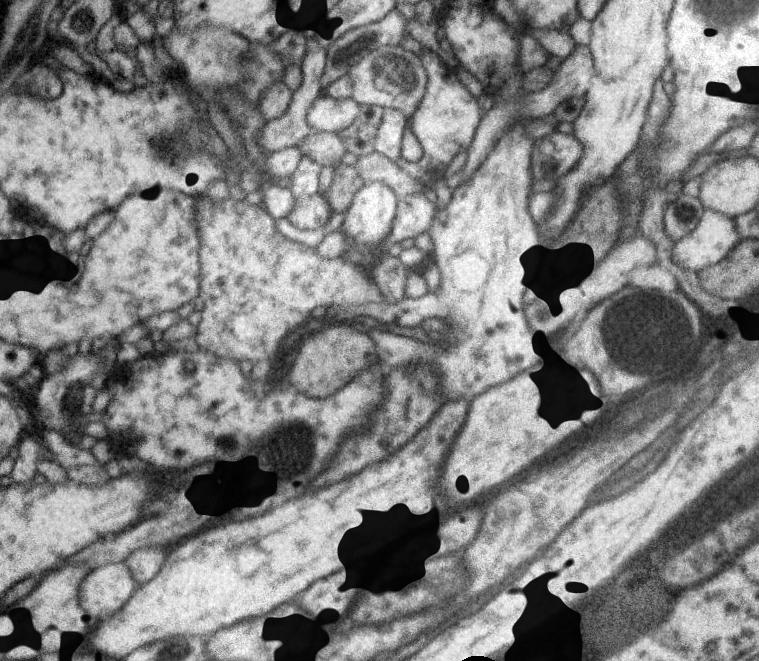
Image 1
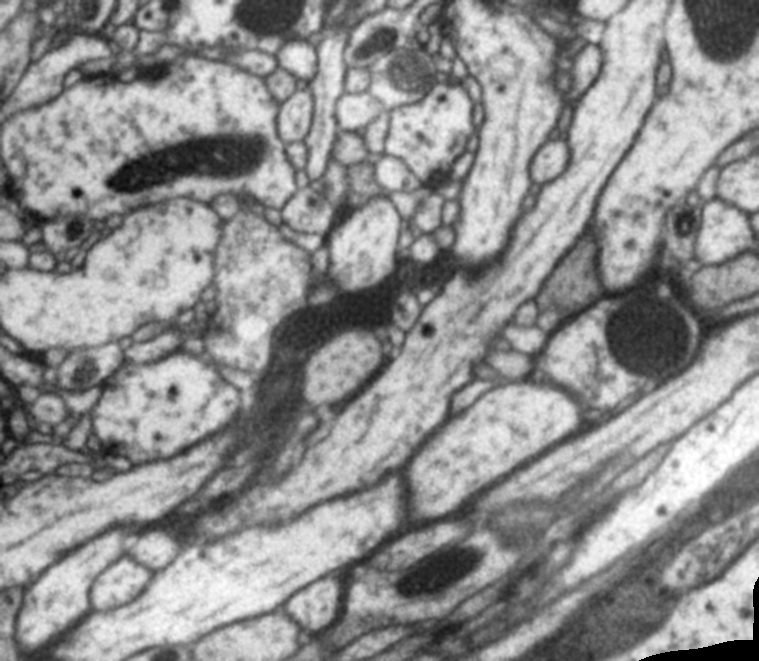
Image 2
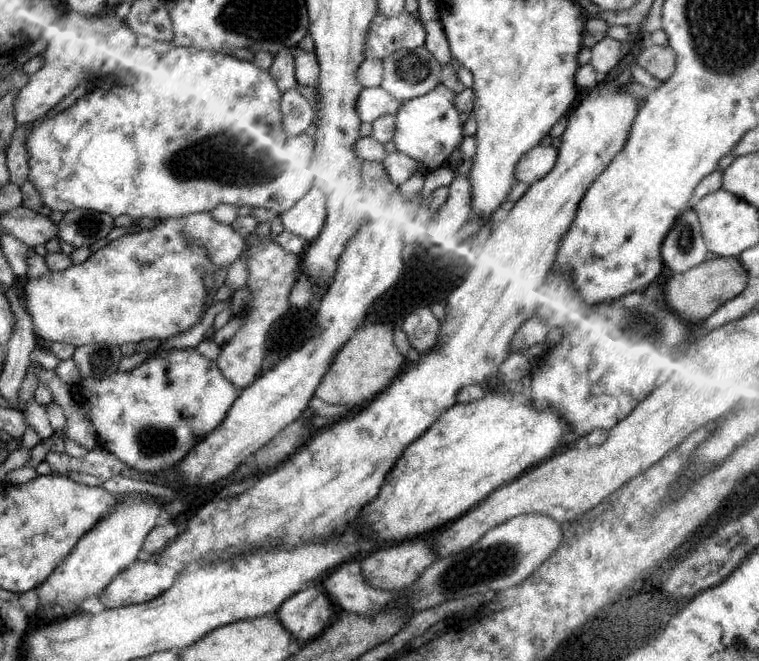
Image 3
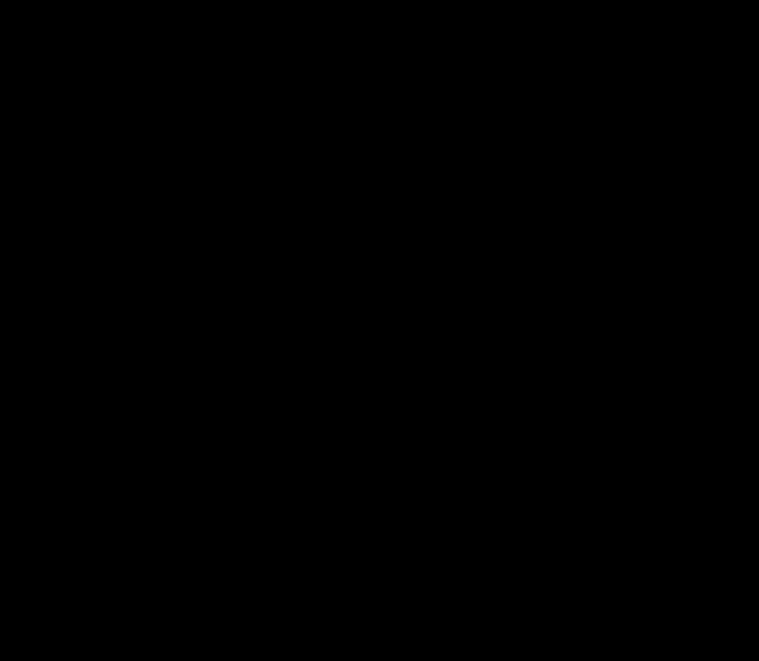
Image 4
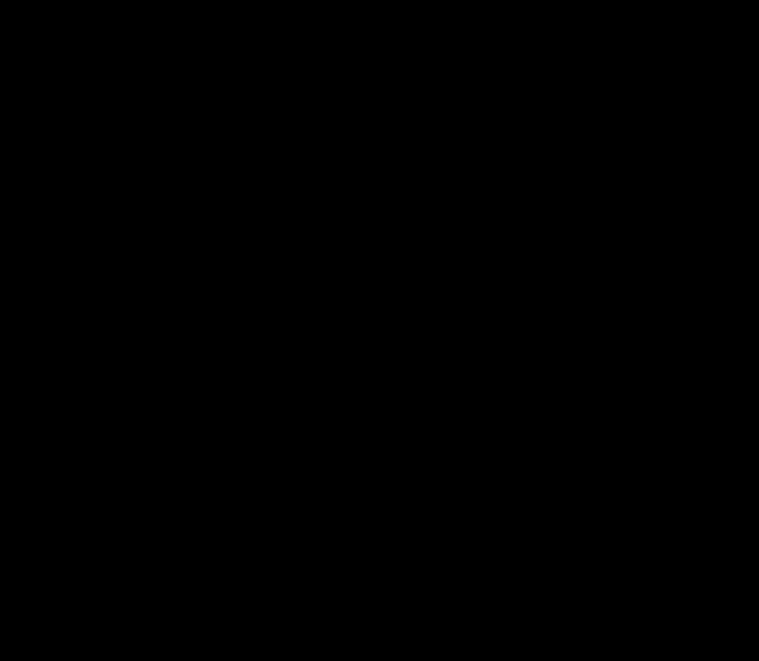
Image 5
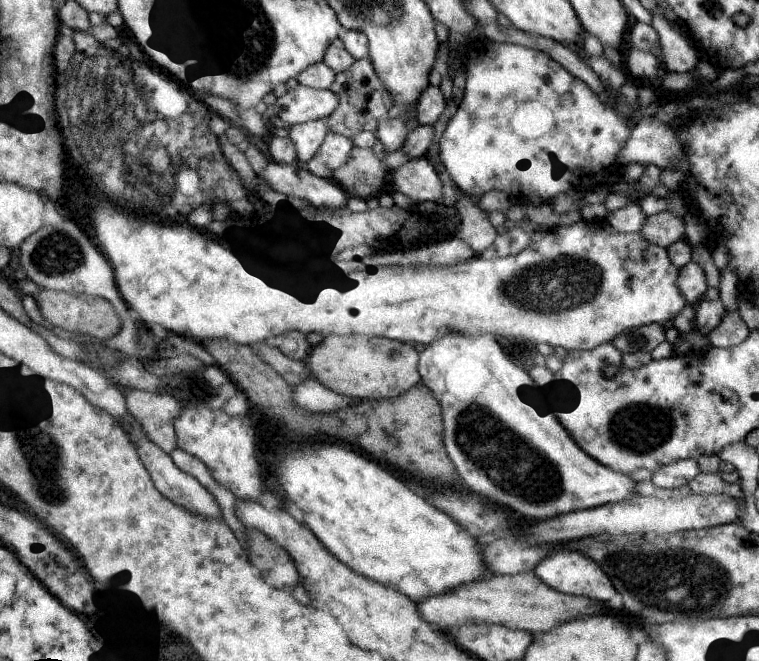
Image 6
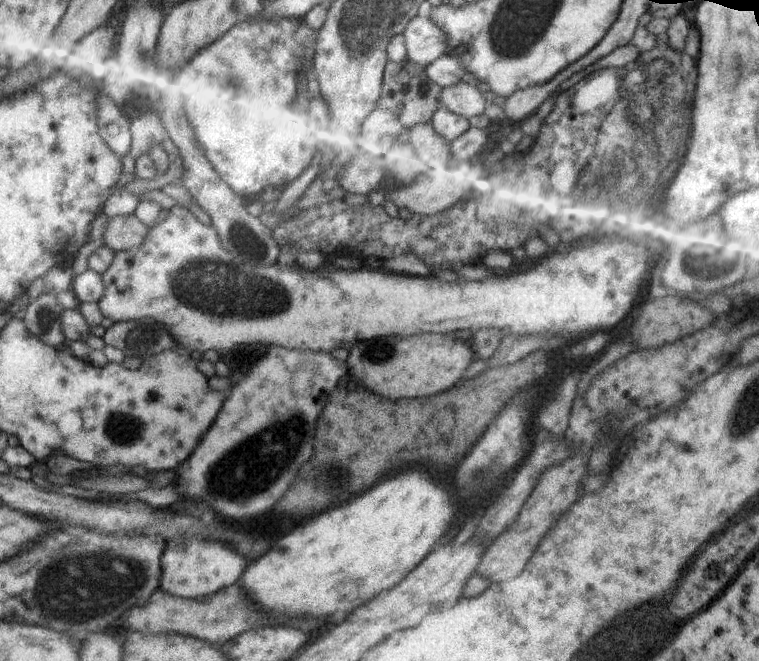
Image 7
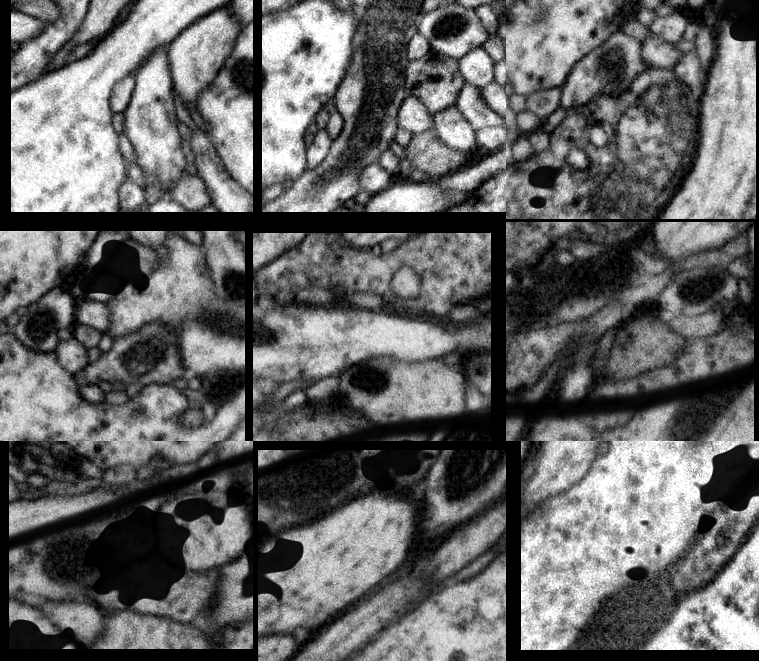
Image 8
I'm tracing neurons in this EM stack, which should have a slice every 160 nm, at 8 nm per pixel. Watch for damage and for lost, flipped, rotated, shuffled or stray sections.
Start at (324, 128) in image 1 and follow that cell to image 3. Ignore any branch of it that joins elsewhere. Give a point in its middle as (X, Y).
(374, 102)

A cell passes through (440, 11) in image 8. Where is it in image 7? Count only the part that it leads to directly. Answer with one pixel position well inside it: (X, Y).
(425, 42)

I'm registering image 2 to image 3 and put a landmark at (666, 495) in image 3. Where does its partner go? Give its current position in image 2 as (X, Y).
(660, 492)

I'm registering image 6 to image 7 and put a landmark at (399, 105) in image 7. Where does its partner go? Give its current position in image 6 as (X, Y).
(351, 106)

